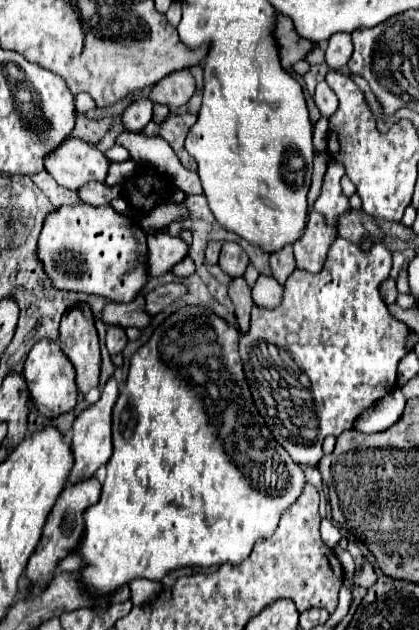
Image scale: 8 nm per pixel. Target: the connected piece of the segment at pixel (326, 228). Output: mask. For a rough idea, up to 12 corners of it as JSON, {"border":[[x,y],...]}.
{"border":[[311,210],[294,244],[296,268],[320,272],[337,229]]}

